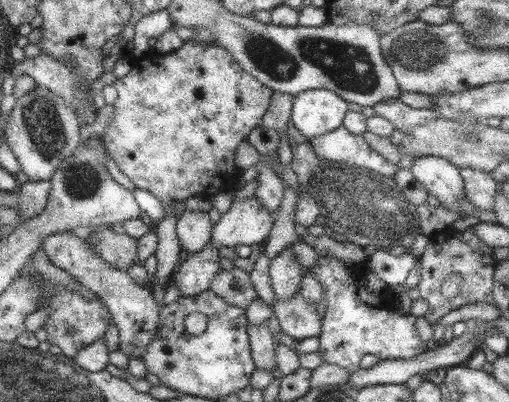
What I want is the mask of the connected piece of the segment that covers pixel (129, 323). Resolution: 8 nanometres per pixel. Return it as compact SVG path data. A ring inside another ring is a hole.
M56 232L46 236L40 244L40 249L57 268L65 270L79 285L88 288L97 295L101 303L109 310L111 321L118 331L118 350L127 358L140 358L147 350L149 343L157 332L159 324L159 311L162 304L157 304L149 287L141 287L132 282L132 278L125 270L111 268L103 262L90 246L86 239L80 239L70 232Z

